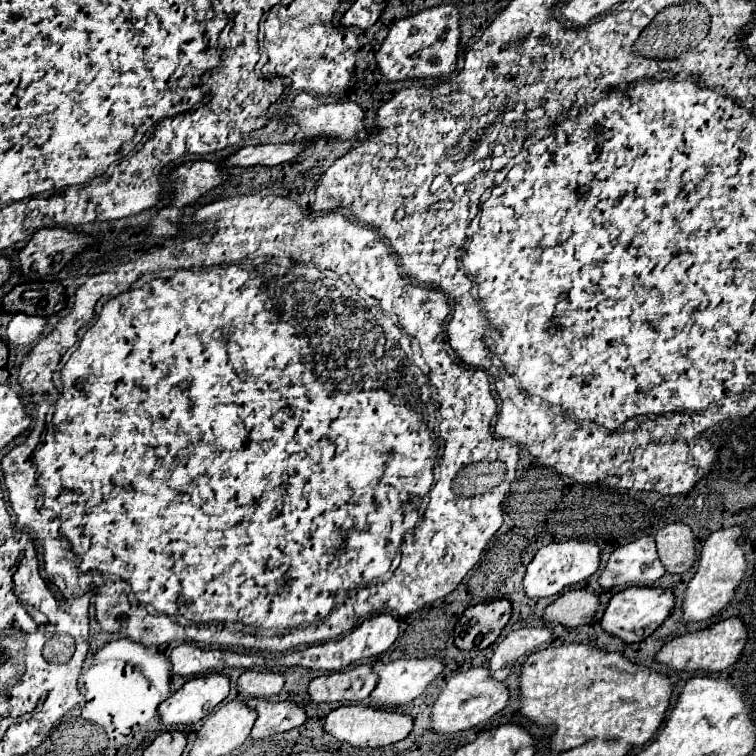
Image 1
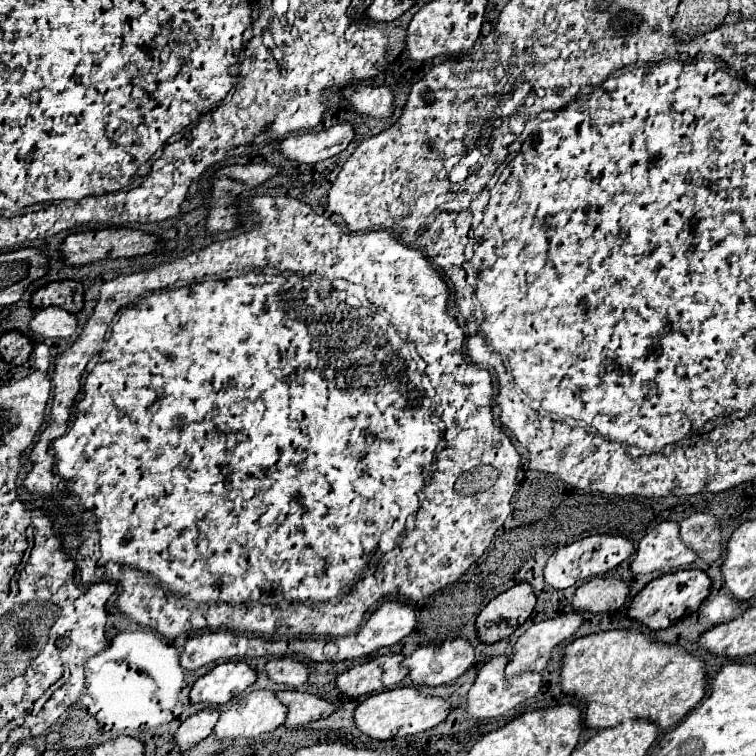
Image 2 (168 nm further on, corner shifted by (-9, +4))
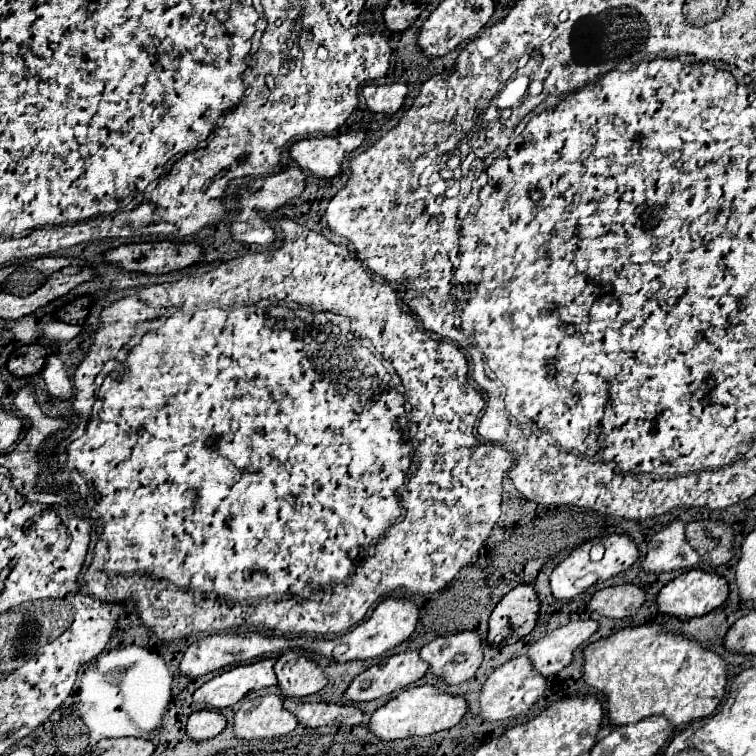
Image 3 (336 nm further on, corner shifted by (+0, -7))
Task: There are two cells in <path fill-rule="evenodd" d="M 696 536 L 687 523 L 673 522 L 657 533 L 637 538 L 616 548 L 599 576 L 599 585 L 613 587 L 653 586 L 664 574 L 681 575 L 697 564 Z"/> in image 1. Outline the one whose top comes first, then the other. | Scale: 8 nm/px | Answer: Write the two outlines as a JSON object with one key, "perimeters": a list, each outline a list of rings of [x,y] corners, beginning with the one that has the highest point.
{"perimeters":[[[[673,522],[659,528],[655,540],[667,574],[681,575],[697,564],[696,536],[687,523]]],[[[648,534],[628,544],[621,545],[610,554],[608,562],[599,576],[599,585],[606,589],[616,586],[623,588],[653,586],[664,574],[667,574],[667,570],[659,559],[655,534]]]]}

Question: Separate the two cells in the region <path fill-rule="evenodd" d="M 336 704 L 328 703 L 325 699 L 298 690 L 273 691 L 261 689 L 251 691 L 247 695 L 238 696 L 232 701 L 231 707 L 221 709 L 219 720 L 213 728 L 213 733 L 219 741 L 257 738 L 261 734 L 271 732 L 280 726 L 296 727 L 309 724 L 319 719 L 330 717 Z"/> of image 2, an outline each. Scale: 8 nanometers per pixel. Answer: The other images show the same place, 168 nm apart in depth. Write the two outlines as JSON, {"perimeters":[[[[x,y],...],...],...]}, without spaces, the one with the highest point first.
{"perimeters":[[[[261,689],[251,691],[247,695],[238,696],[232,701],[231,707],[221,709],[219,720],[213,728],[213,733],[219,741],[257,738],[261,734],[271,732],[282,726],[285,722],[287,709],[283,702],[279,701],[276,692],[272,689]]],[[[298,690],[276,691],[276,696],[287,709],[285,722],[282,724],[285,727],[296,727],[330,717],[336,708],[334,703]]]]}

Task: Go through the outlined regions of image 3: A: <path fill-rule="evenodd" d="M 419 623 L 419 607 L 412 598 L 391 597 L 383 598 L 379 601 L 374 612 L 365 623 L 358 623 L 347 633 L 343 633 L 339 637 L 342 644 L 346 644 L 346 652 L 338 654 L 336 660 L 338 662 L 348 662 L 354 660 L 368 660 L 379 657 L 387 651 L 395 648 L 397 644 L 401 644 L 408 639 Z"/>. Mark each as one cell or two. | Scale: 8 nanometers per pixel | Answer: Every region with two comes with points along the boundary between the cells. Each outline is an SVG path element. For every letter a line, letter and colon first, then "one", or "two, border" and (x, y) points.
A: one

